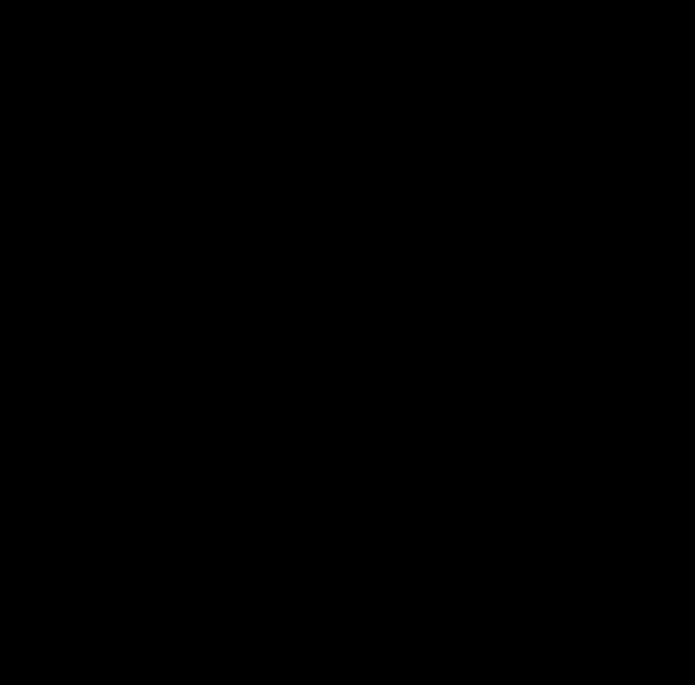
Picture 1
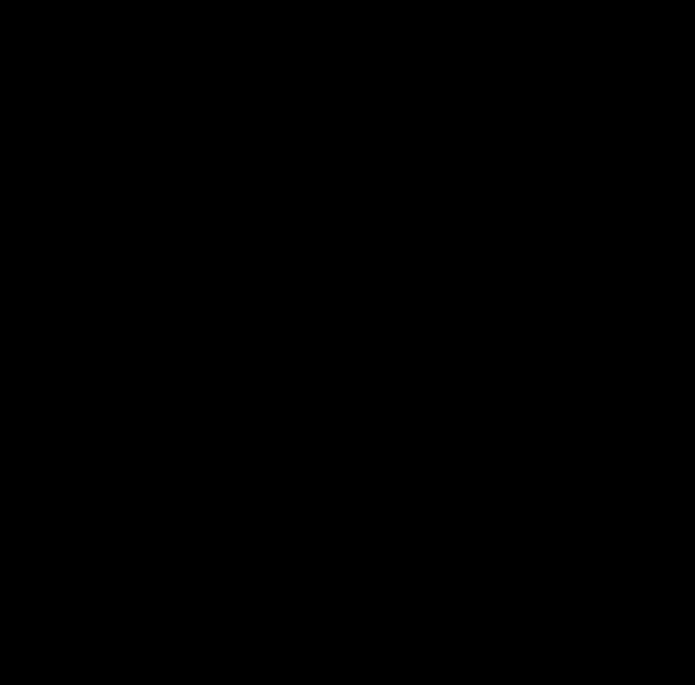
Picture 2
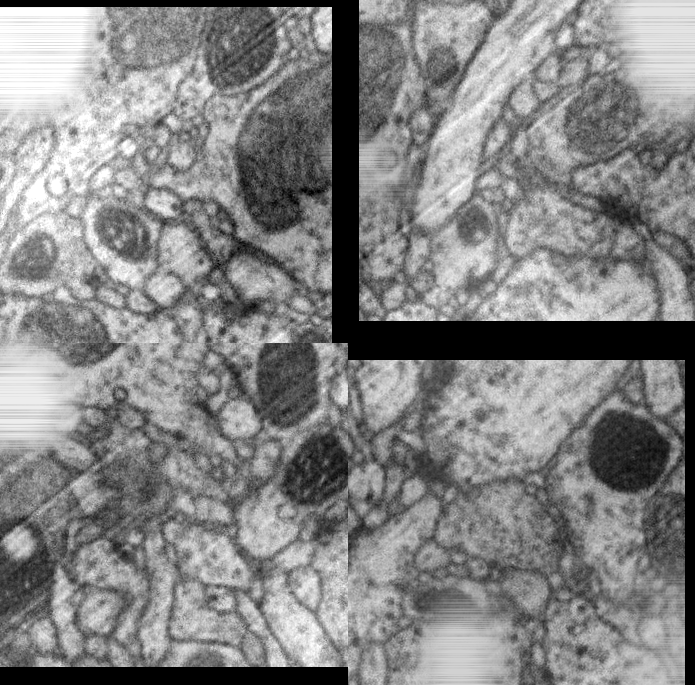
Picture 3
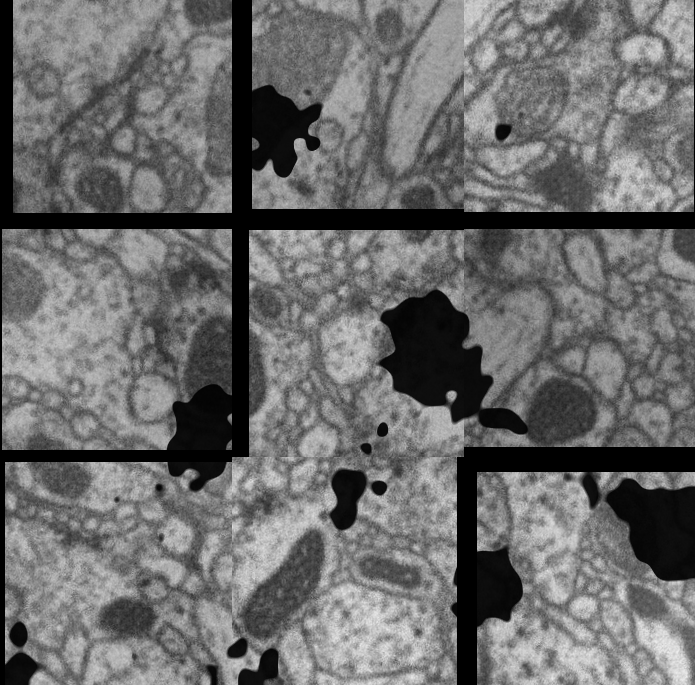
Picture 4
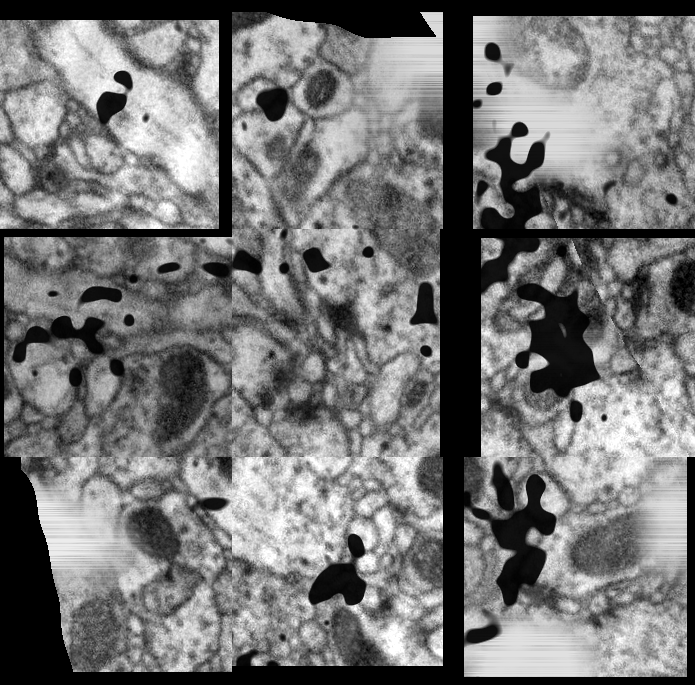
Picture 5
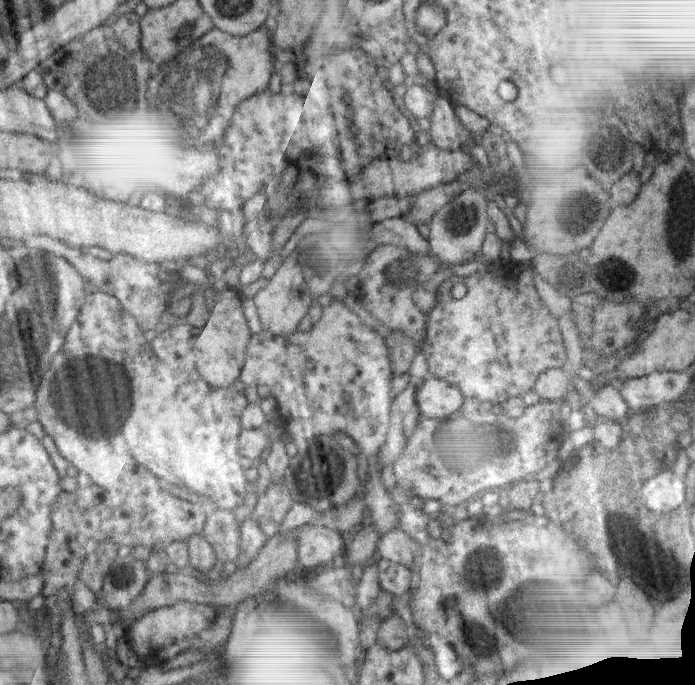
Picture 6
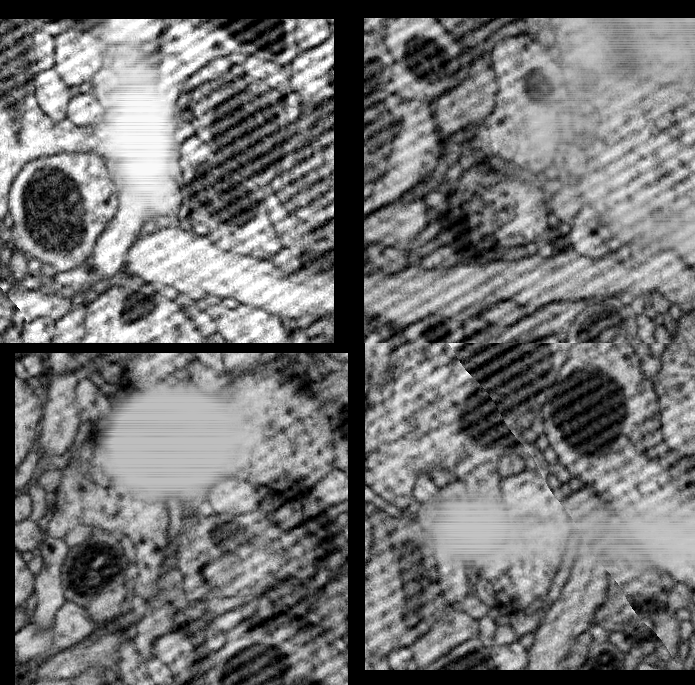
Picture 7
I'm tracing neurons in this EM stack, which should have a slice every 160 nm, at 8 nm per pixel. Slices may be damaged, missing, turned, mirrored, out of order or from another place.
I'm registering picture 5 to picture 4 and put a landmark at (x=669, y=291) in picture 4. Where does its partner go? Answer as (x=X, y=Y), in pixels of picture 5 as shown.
(x=17, y=436)

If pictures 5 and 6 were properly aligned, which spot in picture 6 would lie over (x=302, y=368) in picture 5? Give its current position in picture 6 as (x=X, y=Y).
(x=194, y=285)

